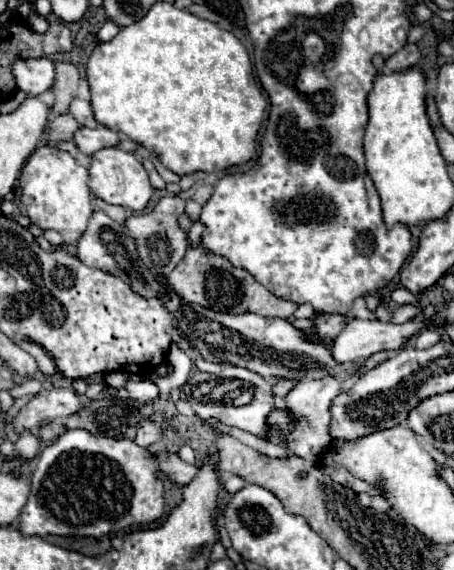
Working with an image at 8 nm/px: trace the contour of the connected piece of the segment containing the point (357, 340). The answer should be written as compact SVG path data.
M422 313L404 325L354 319L332 343L332 357L336 363L358 363L374 351L398 351L412 335L424 329Z

